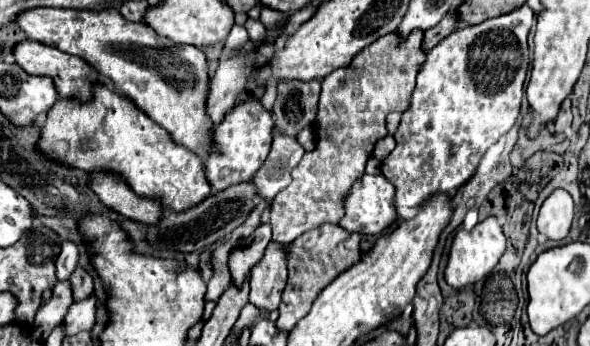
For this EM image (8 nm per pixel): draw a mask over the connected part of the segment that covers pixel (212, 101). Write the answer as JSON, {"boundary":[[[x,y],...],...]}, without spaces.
{"boundary":[[[233,25],[207,95],[207,115],[213,125],[217,125],[229,109],[233,109],[235,99],[239,97],[239,93],[247,83],[247,77],[256,70],[254,65],[256,52],[247,55],[240,50],[247,39],[249,35],[245,27]]]}

